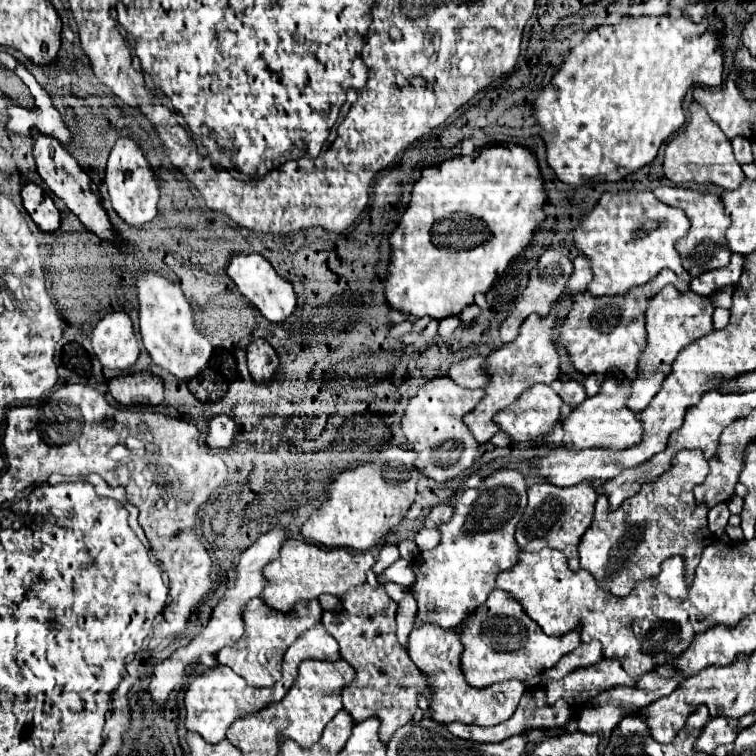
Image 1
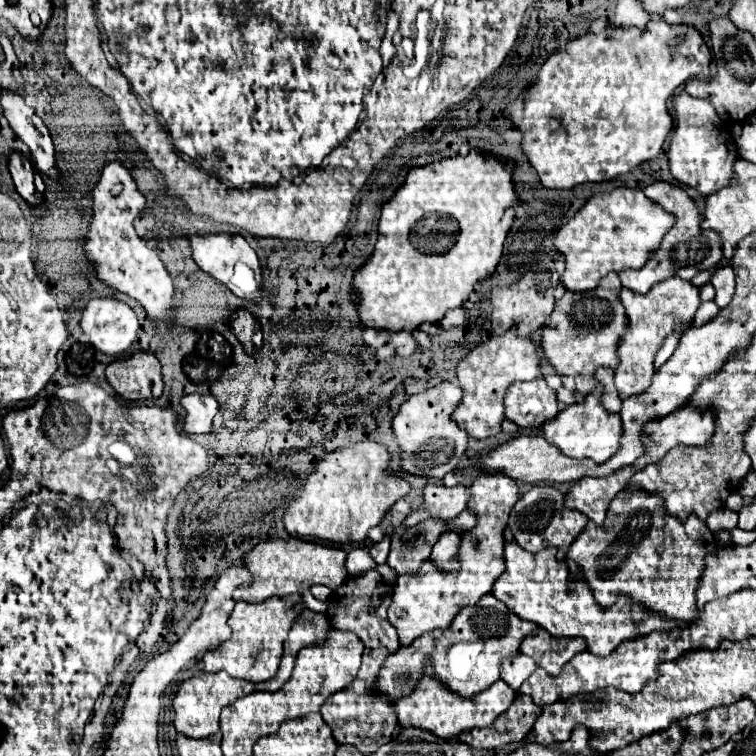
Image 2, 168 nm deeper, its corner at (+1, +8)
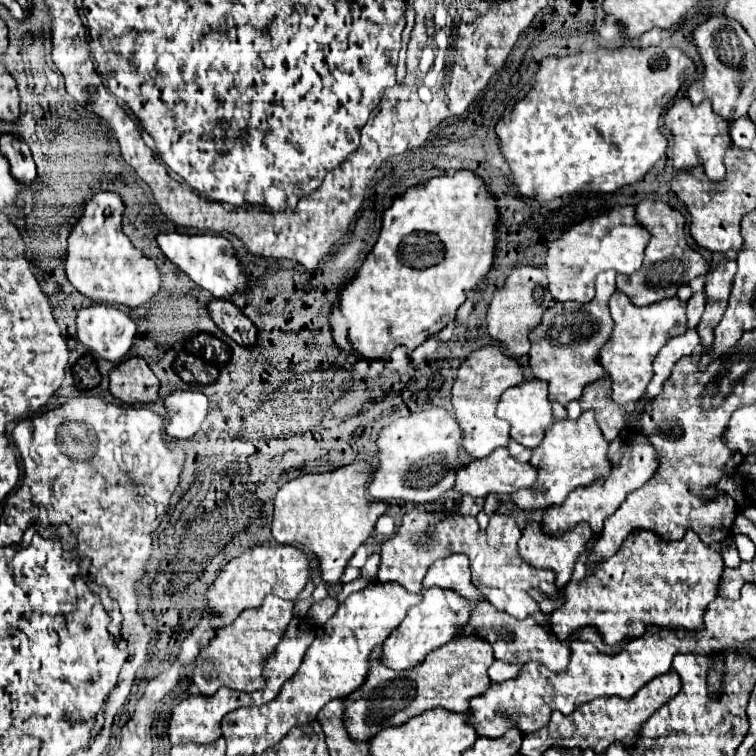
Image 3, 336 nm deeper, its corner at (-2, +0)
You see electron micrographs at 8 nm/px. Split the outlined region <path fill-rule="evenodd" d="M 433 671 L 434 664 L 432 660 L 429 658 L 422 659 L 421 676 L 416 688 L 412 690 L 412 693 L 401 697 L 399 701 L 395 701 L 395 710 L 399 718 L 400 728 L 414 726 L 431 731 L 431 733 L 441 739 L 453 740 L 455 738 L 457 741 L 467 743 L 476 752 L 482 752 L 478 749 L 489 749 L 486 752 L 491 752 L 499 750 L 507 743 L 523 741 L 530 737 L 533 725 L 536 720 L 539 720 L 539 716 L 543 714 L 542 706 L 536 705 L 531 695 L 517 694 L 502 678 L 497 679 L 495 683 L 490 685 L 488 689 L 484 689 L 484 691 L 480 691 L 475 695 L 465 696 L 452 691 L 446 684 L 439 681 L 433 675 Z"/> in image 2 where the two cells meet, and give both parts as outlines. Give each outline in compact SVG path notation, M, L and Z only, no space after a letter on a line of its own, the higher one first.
M429 658L422 659L421 676L412 693L395 701L395 710L399 718L400 728L417 727L431 731L441 739L457 739L459 733L468 729L489 727L499 715L507 712L517 697L517 692L497 679L488 689L475 695L460 695L433 675L434 664Z
M517 694L507 712L499 715L492 725L464 730L456 740L467 743L476 752L482 752L478 749L497 751L507 743L530 737L533 725L542 714L542 706L536 705L531 695Z

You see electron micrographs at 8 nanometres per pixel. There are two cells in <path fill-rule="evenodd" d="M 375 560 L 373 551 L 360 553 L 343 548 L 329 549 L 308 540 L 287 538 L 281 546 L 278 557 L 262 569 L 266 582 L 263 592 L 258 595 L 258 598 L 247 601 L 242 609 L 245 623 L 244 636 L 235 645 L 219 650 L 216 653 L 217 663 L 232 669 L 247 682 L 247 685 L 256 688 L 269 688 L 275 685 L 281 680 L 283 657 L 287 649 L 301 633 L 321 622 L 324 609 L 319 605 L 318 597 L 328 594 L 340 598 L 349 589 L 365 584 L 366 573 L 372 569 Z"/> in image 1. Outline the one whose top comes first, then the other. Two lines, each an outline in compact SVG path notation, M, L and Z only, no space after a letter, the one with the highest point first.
M287 538L278 557L262 569L266 585L258 598L280 612L289 612L298 601L318 599L324 594L340 598L349 589L366 583L366 573L372 569L375 560L373 551L360 553L343 548L329 549L308 540Z
M261 598L245 603L242 609L245 632L235 645L225 647L216 653L217 663L232 669L247 685L256 688L269 688L281 680L283 657L290 645L301 633L321 622L324 609L317 599L298 601L289 612L269 608Z

